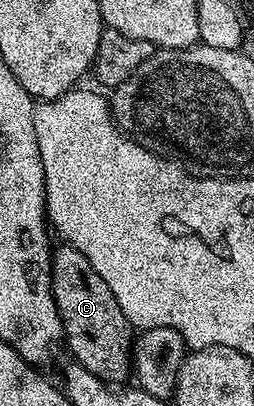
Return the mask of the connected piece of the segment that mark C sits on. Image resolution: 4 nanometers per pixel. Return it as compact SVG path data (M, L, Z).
M68 243L52 252L52 289L60 311L62 332L76 364L102 381L119 383L131 369L135 331L115 300L111 287L90 267L90 261Z

